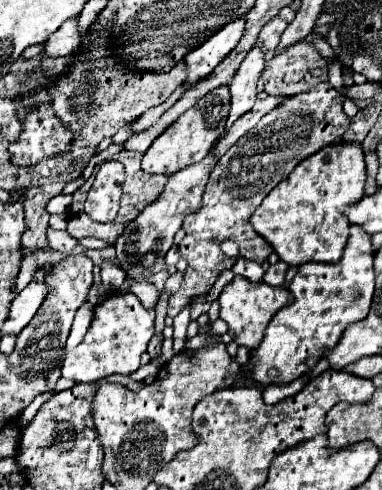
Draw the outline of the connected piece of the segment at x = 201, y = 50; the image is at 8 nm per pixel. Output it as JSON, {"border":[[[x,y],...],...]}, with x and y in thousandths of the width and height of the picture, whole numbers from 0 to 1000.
{"border":[[[634,35],[623,43],[586,51],[586,59],[576,59],[576,67],[560,67],[524,96],[503,100],[482,116],[482,129],[492,133],[492,157],[482,165],[487,182],[503,182],[529,161],[539,161],[565,141],[565,133],[623,92],[623,84],[639,67],[639,47],[644,47],[644,39]]]}

